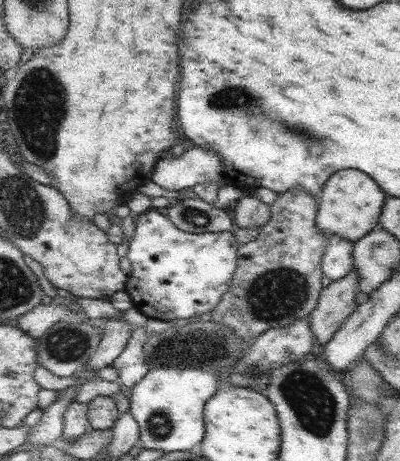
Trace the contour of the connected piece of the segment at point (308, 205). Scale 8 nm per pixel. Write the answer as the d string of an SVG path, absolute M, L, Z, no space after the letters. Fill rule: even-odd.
M294 188L278 195L270 206L270 219L263 225L255 240L241 244L237 251L237 266L229 289L221 302L212 310L212 321L229 327L234 333L251 342L270 328L288 327L297 319L305 319L317 306L324 277L321 261L326 234L316 225L318 203L304 188Z

